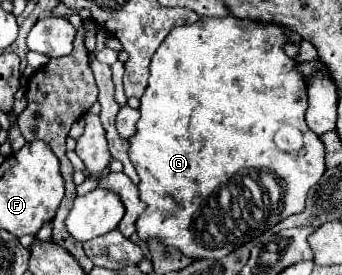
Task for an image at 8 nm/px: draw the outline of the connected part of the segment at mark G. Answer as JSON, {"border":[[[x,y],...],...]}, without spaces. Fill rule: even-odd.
{"border":[[[200,17],[194,25],[178,25],[178,29],[172,29],[172,33],[162,41],[162,45],[158,47],[158,51],[154,53],[152,61],[150,61],[150,79],[148,79],[148,87],[144,91],[144,95],[140,97],[140,121],[136,125],[136,133],[134,137],[130,137],[130,149],[128,149],[128,157],[134,163],[140,183],[138,183],[138,193],[140,193],[140,201],[146,203],[144,213],[138,217],[136,221],[136,231],[140,241],[160,241],[166,247],[176,247],[178,251],[182,251],[186,257],[192,259],[222,259],[226,255],[230,255],[232,251],[236,251],[238,247],[254,241],[256,237],[260,237],[268,227],[272,227],[274,223],[296,215],[302,211],[302,207],[306,205],[306,197],[308,191],[320,181],[322,173],[326,171],[324,165],[324,145],[320,141],[320,135],[316,135],[304,121],[304,113],[306,113],[306,85],[302,85],[302,77],[298,77],[298,63],[288,59],[288,55],[284,53],[284,45],[290,43],[290,37],[286,37],[286,27],[280,27],[276,23],[258,23],[258,21],[250,21],[250,19],[240,19],[240,17]],[[250,169],[268,169],[274,171],[276,177],[282,179],[282,187],[284,187],[284,197],[282,197],[282,211],[280,213],[270,213],[266,215],[266,211],[262,211],[250,197],[250,191],[242,185],[234,185],[234,181],[238,181],[238,177],[244,177],[244,173],[250,173]]]}

